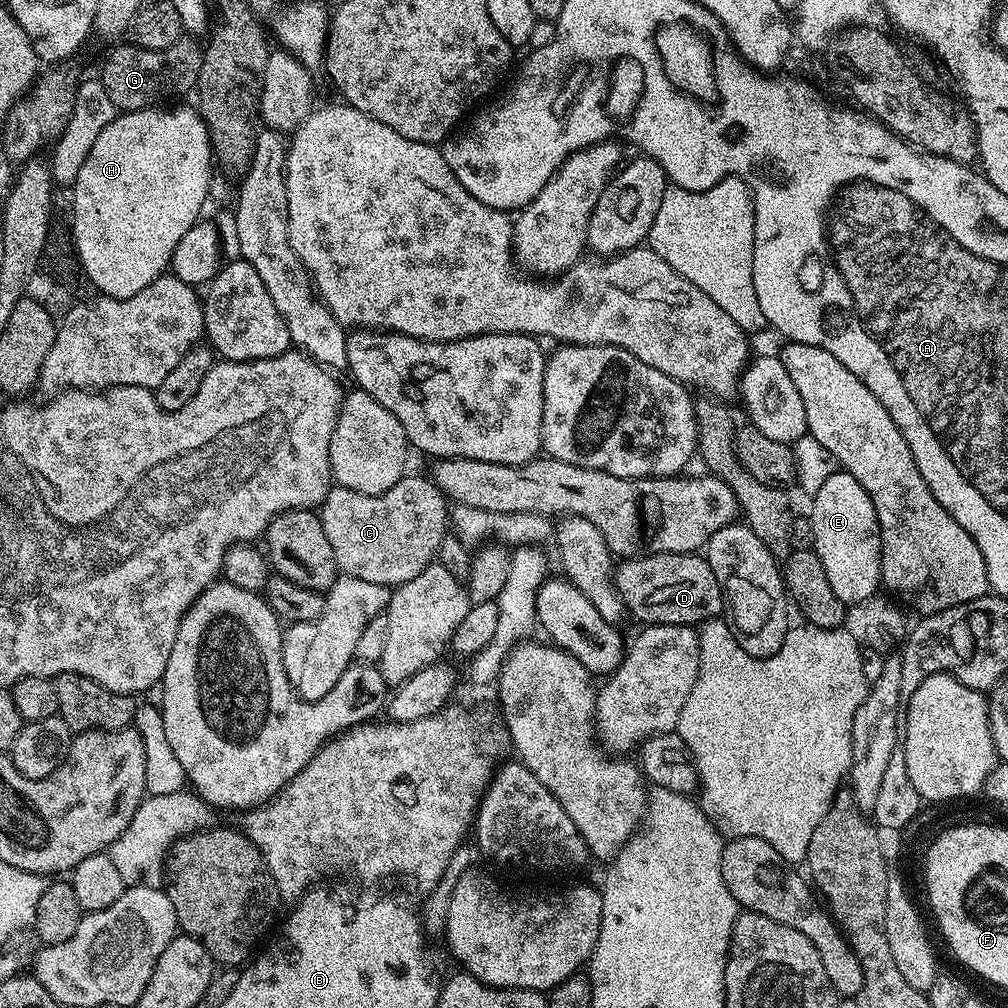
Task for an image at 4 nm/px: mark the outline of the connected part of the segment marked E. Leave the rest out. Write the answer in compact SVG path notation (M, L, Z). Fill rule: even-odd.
M837 470L822 482L822 490L811 497L812 548L826 570L826 579L834 594L846 606L860 604L864 599L877 595L880 579L880 523L870 502L870 494L862 490L858 478Z

